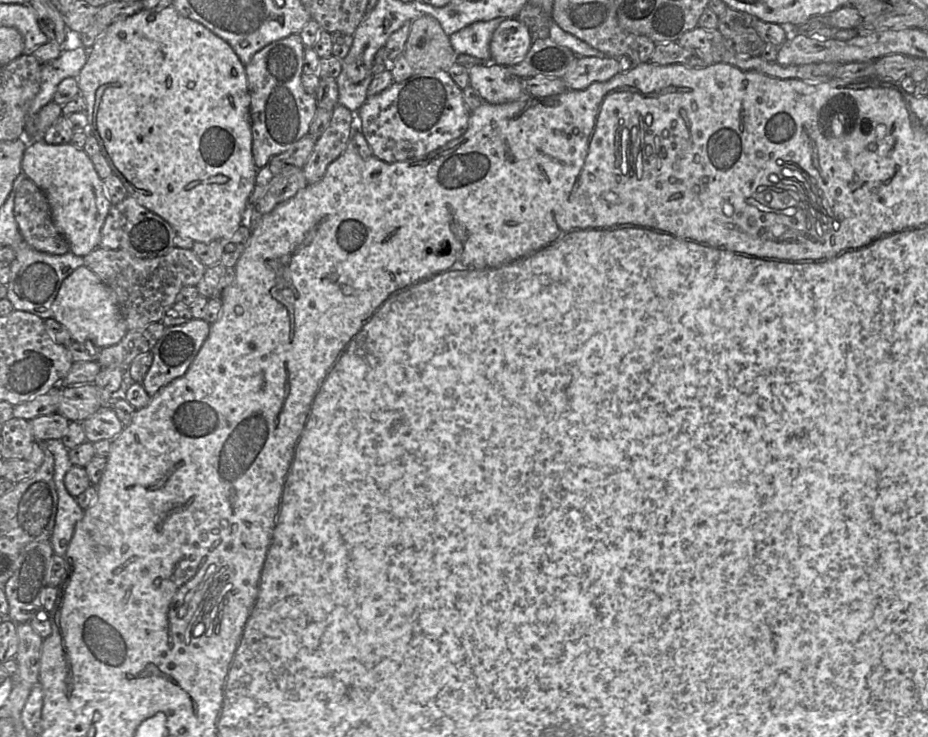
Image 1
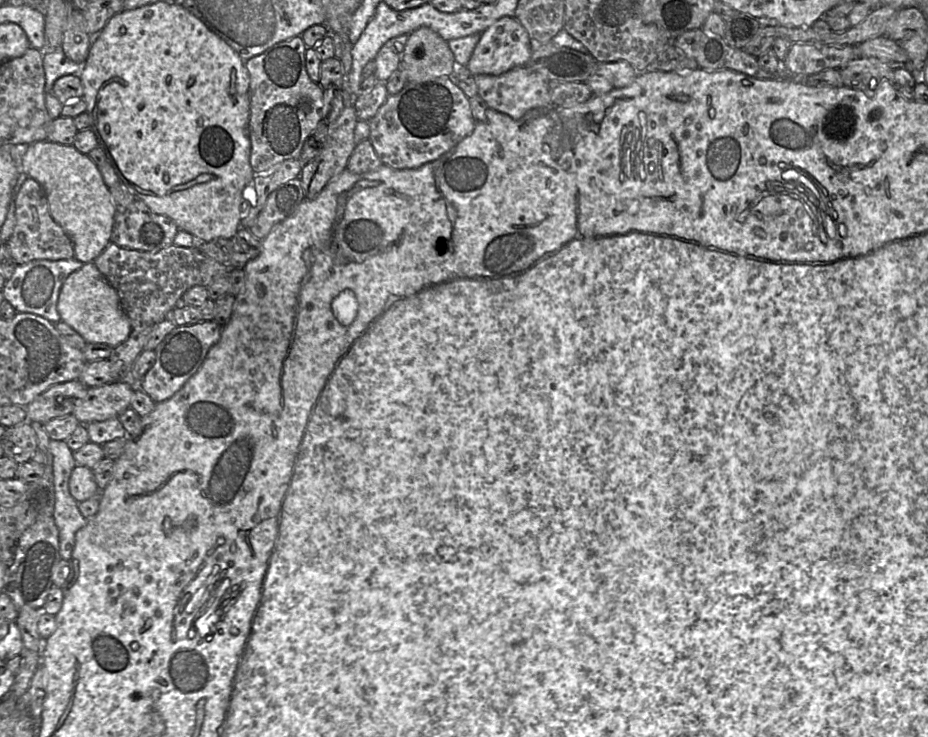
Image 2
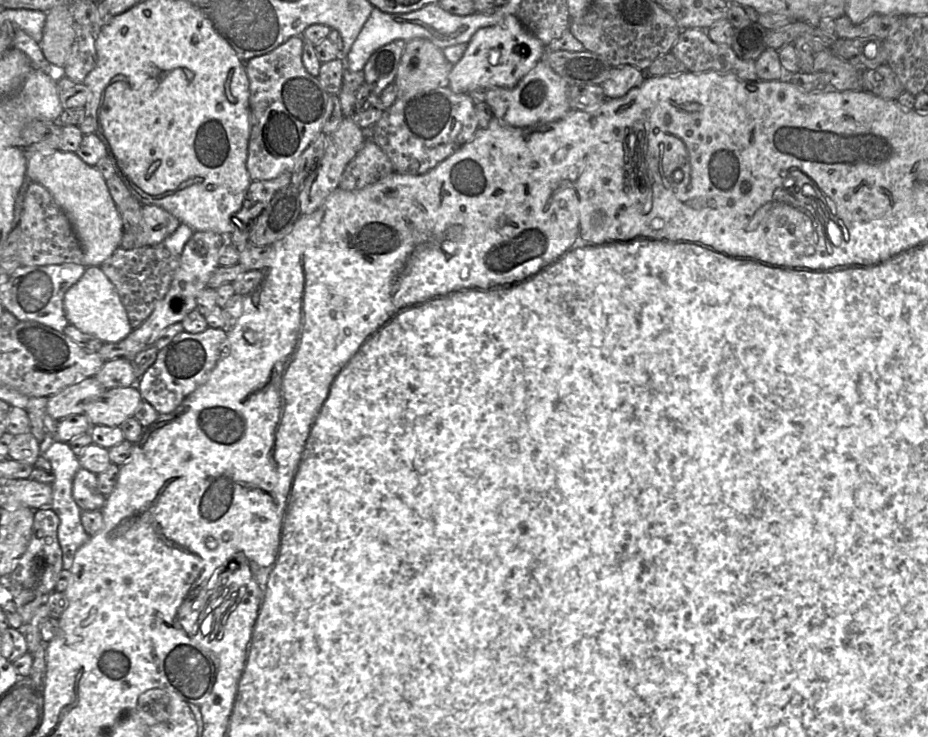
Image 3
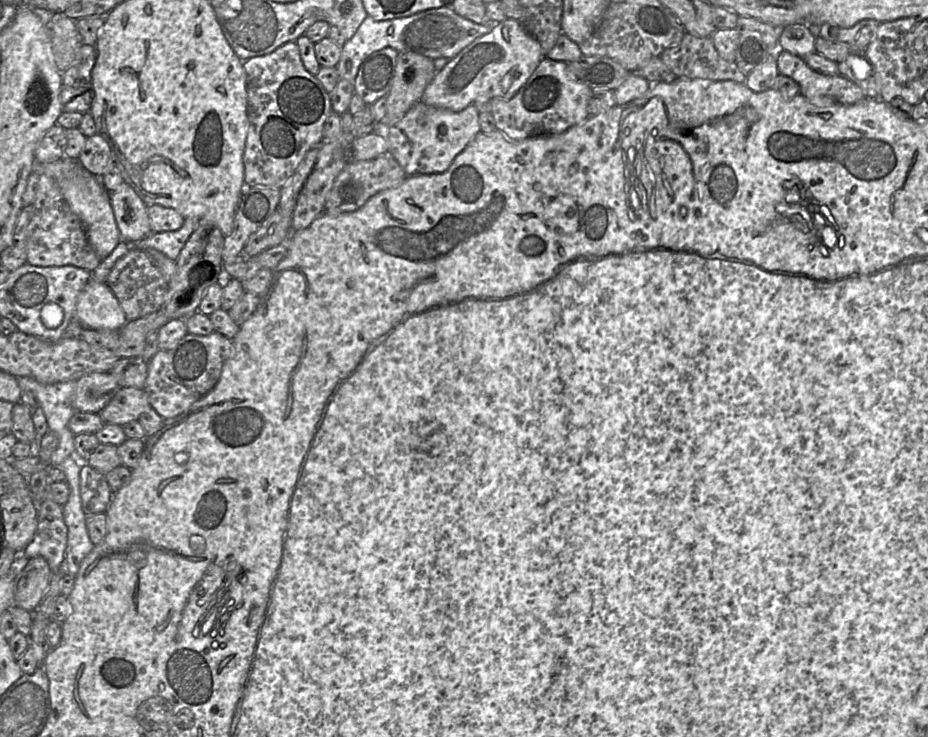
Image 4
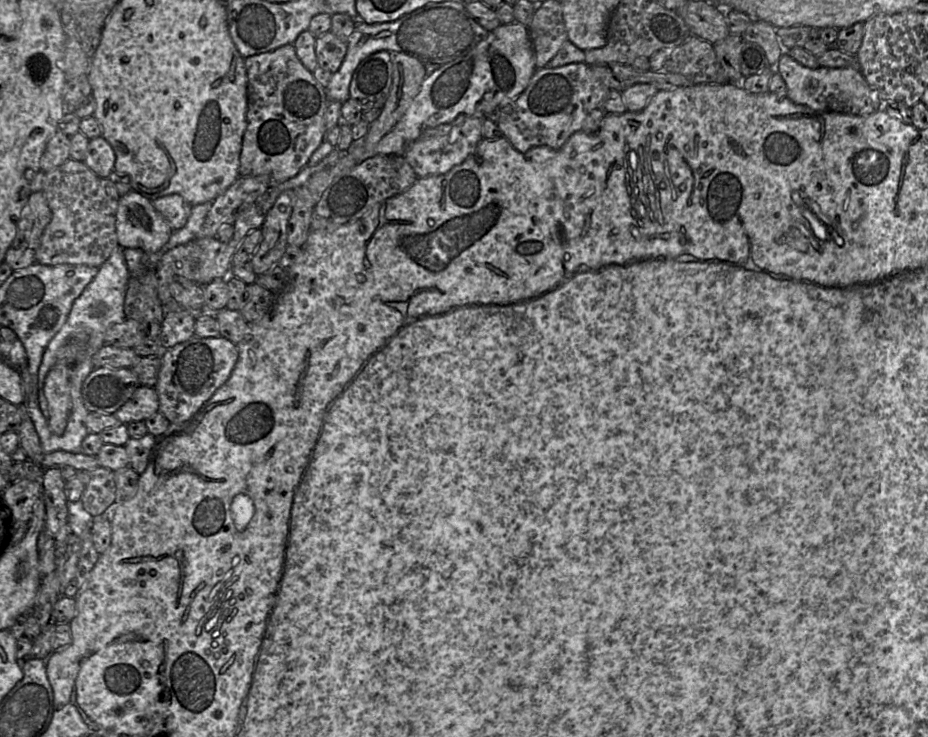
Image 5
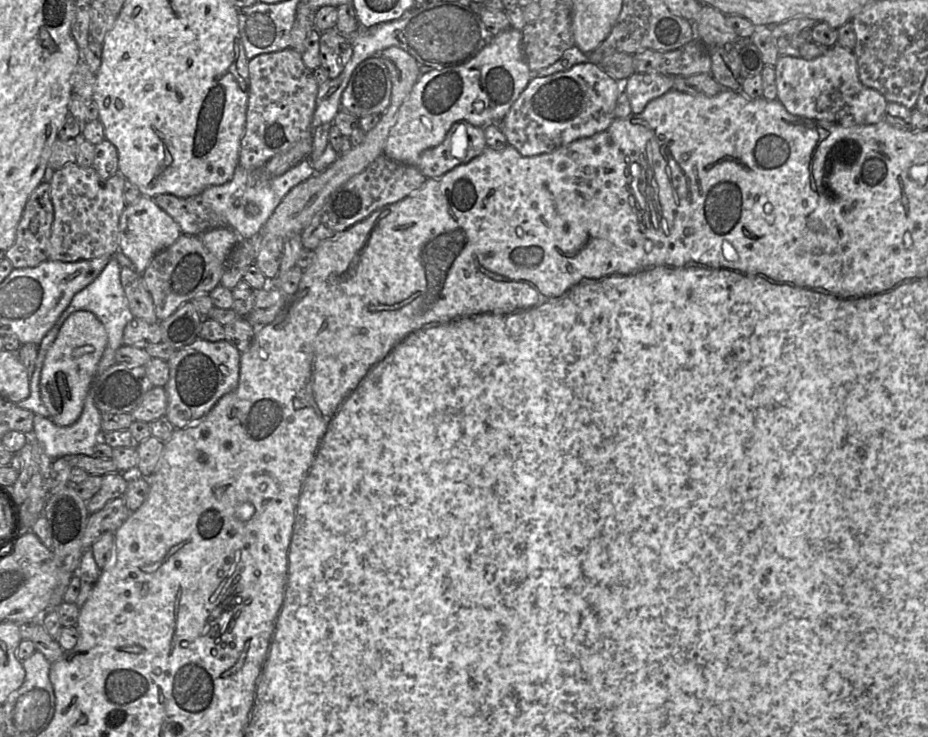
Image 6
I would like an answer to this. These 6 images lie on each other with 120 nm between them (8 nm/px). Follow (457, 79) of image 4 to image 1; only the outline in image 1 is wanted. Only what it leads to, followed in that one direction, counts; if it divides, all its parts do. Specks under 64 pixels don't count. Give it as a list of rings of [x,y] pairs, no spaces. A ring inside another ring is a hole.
[[[517,17],[505,18],[490,41],[490,62],[511,66],[523,60],[532,45],[528,27]]]

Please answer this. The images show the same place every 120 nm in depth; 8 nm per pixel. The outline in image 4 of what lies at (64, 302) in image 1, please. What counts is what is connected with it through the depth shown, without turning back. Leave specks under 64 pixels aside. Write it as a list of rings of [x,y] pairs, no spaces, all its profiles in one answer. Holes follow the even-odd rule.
[[[92,278],[77,298],[75,320],[93,330],[120,330],[128,322],[108,284]]]

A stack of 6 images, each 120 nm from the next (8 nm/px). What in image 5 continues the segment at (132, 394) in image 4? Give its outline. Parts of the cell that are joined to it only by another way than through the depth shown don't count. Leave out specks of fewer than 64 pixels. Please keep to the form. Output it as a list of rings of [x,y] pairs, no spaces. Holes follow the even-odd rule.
[[[139,385],[133,396],[114,415],[123,424],[145,421],[159,411],[159,398],[154,387]]]

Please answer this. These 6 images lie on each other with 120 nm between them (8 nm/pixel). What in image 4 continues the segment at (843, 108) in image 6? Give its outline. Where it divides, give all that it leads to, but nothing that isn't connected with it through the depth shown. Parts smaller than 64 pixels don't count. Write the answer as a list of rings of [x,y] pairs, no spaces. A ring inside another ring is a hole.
[[[777,49],[775,55],[779,72],[794,79],[799,84],[799,94],[818,107],[850,105],[866,98],[858,85],[840,74],[815,71],[802,57],[784,49]]]

